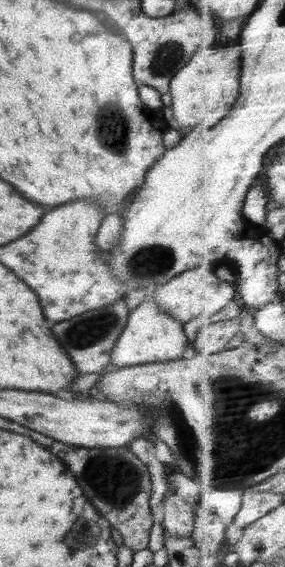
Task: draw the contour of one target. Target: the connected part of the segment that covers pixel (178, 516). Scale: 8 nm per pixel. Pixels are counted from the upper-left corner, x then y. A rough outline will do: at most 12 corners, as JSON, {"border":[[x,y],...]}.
{"border":[[173,491],[164,500],[165,535],[190,538],[191,505]]}

